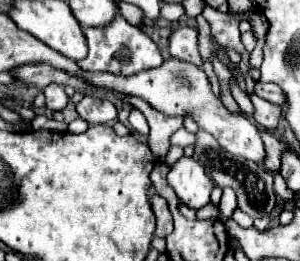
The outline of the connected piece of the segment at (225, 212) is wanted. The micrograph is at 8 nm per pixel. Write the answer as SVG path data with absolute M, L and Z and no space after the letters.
M224 188L222 200L220 200L220 212L222 212L222 216L228 220L232 216L234 208L236 208L236 194L232 192L232 188Z

